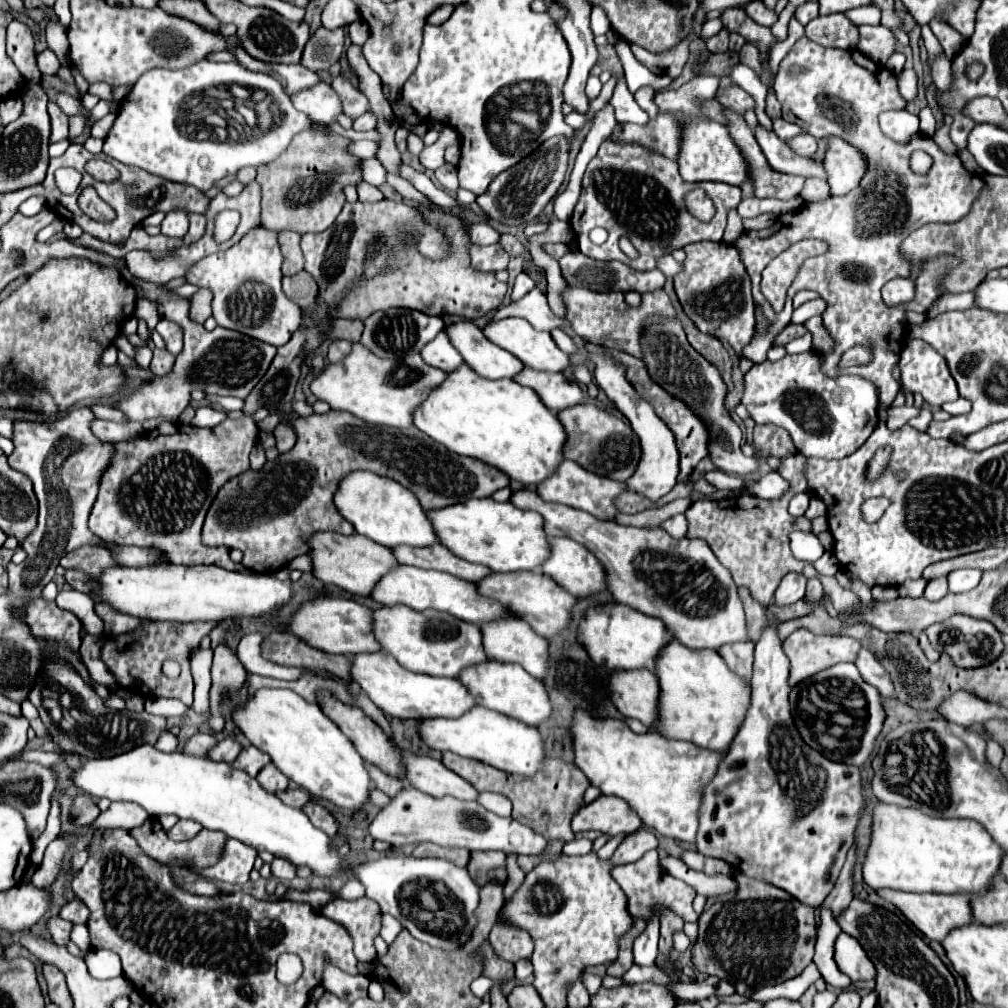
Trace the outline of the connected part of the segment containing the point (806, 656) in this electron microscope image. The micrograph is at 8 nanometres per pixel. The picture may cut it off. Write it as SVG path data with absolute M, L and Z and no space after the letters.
M798 629L786 637L782 649L790 659L790 687L794 687L826 667L854 661L860 643L852 637L826 637Z

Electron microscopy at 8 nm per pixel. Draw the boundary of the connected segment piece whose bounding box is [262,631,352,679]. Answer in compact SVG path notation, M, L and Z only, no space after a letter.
M272 631L272 633L264 635L262 653L278 665L324 669L324 671L332 671L338 677L350 679L352 657L330 655L330 653L318 651L318 649L312 649L298 637L284 633L284 631Z

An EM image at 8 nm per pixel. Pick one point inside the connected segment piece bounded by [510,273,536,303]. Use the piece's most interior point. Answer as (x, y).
(524, 283)

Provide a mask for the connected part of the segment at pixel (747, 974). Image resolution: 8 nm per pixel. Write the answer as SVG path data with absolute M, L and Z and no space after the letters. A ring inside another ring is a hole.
M736 871L734 877L738 881L736 897L714 903L698 919L698 939L692 945L692 963L700 973L716 975L724 981L730 981L738 995L750 997L756 989L784 983L792 977L798 977L806 969L806 965L814 957L816 921L814 921L814 909L792 899L786 891L770 883L750 879L740 871Z

